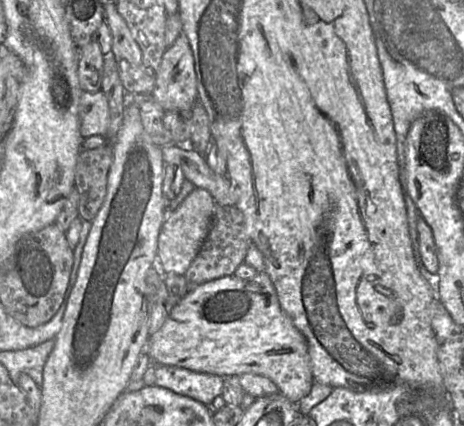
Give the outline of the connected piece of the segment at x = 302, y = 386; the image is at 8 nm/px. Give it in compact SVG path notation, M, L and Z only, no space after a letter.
M264 272L251 280L234 275L217 278L199 285L175 305L163 326L150 335L145 351L152 365L185 368L221 377L257 374L269 378L290 402L297 405L310 393L314 383L308 345L303 334L282 310L275 288Z

